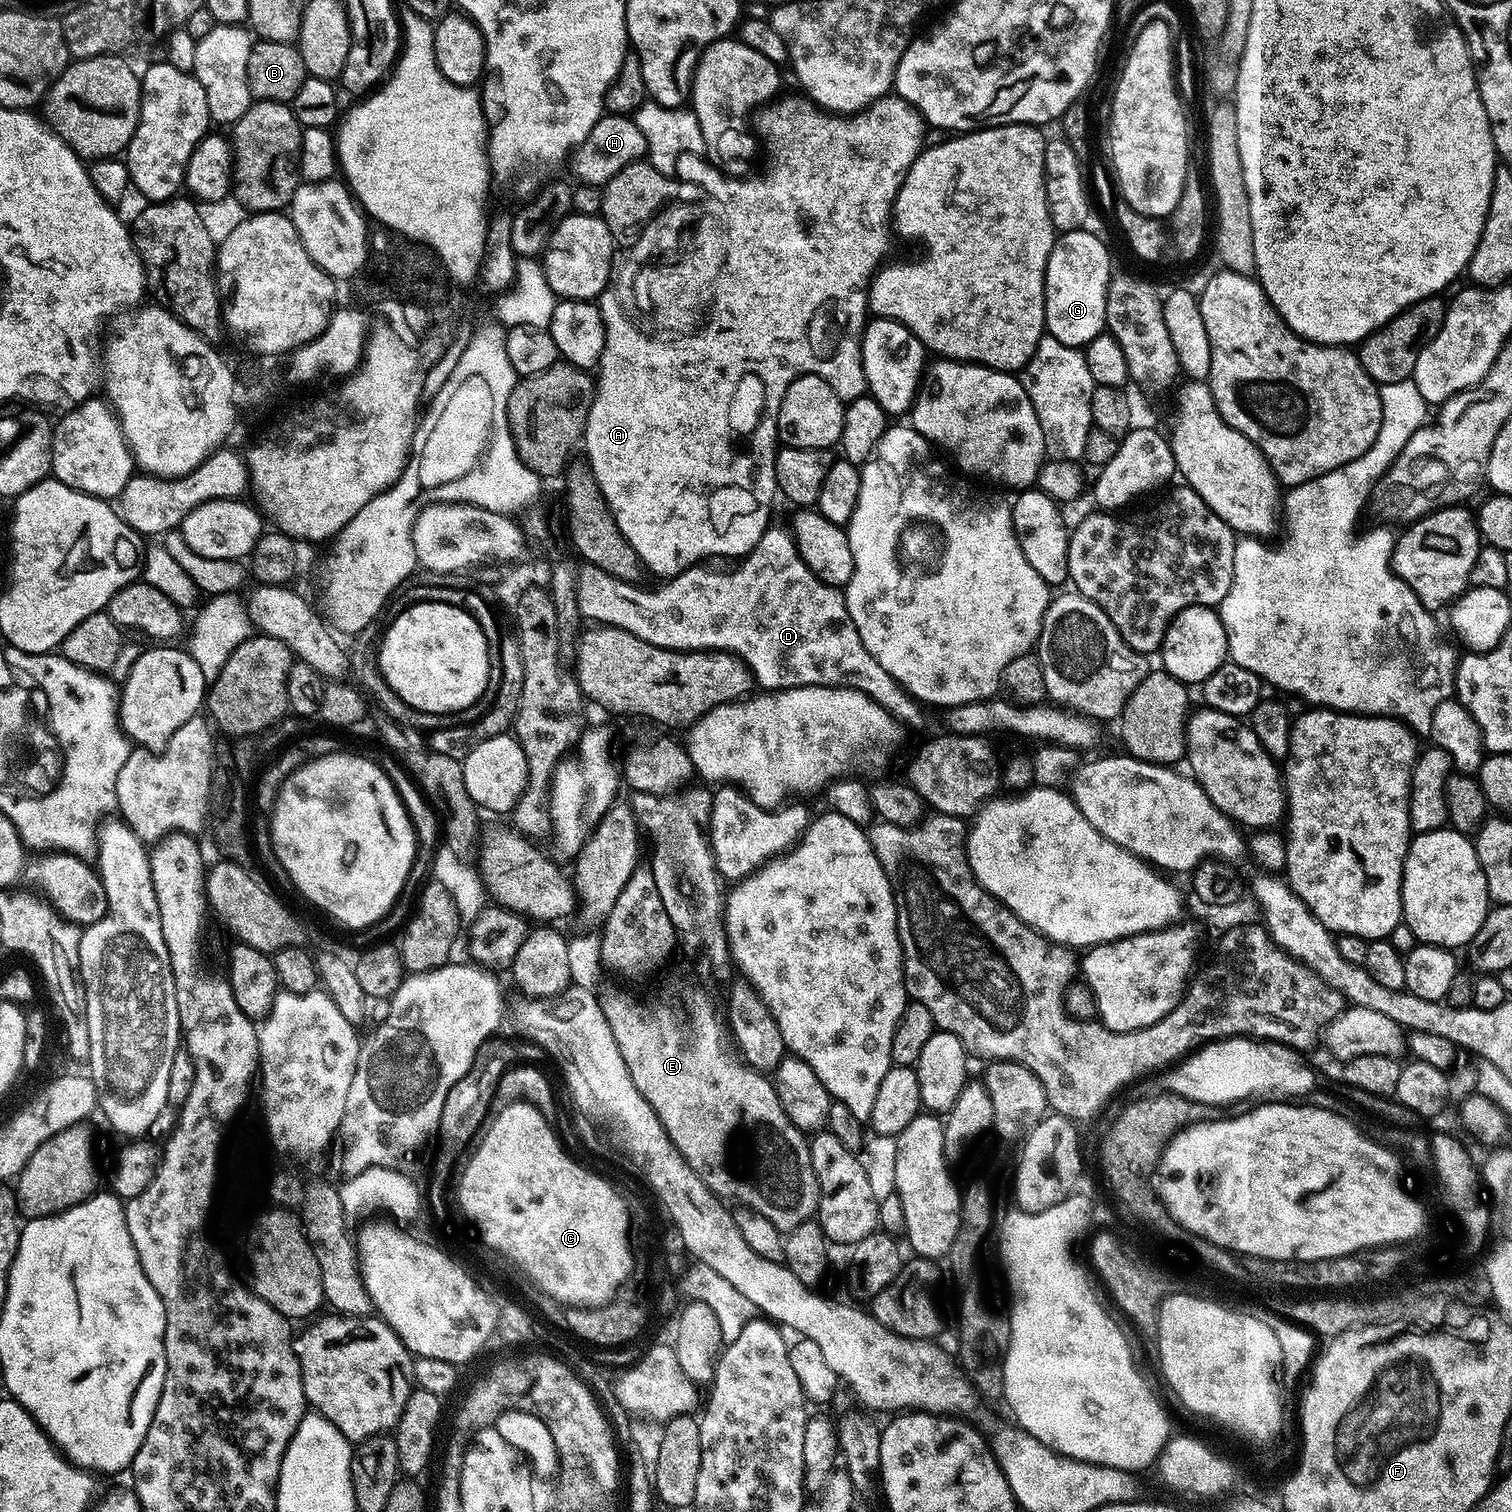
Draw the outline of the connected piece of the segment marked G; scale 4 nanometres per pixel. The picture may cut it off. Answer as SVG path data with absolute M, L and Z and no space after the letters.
M1089 230L1061 232L1050 250L1044 279L1044 326L1051 339L1071 348L1083 349L1105 331L1106 298L1111 282L1112 256L1108 248Z

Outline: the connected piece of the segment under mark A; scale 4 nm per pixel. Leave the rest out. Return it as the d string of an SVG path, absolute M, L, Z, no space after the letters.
M895 94L875 100L869 108L863 108L855 114L826 112L816 107L811 100L797 96L789 100L777 99L759 109L759 135L764 135L777 152L776 165L761 180L731 180L723 176L714 165L707 164L703 155L682 154L682 158L678 158L675 179L680 182L685 180L693 189L701 184L709 187L716 192L716 196L720 196L720 200L724 200L724 208L728 208L734 233L732 256L728 256L728 274L696 276L696 280L692 280L692 276L660 276L660 244L640 244L633 239L624 257L621 260L619 257L613 263L608 285L598 297L598 307L604 319L604 353L600 355L598 375L595 377L596 393L590 406L582 448L588 451L586 463L592 468L594 478L612 511L614 522L618 522L618 530L622 530L626 542L634 546L645 569L651 575L653 572L656 576L664 576L660 578L671 578L699 565L703 556L743 558L769 528L772 503L778 500L774 474L774 458L778 447L776 419L790 382L800 376L817 376L826 381L834 394L838 394L838 398L845 402L856 400L868 392L866 374L860 367L860 341L869 315L867 287L885 259L883 256L888 232L890 236L892 203L896 200L904 175L922 151L920 139L924 136L926 121L911 104Z

